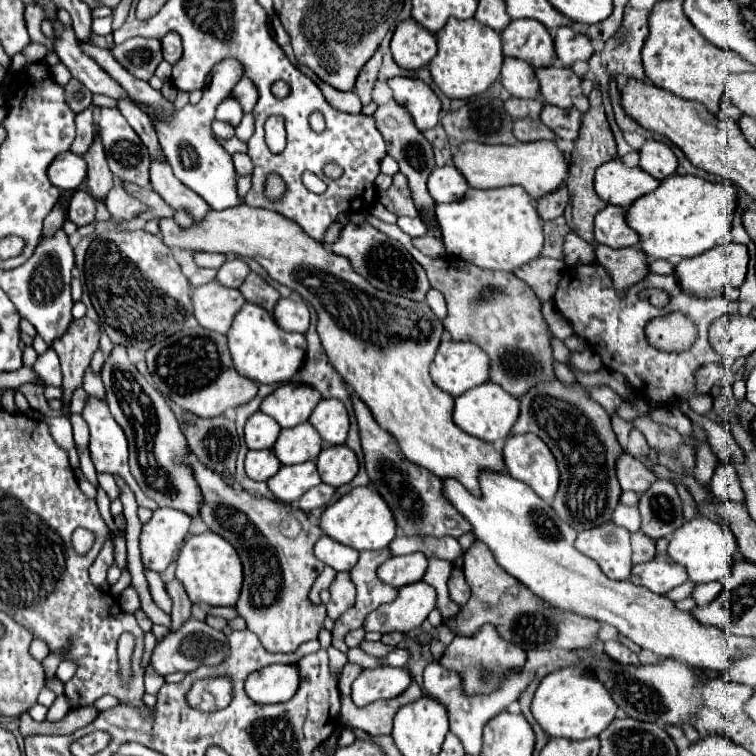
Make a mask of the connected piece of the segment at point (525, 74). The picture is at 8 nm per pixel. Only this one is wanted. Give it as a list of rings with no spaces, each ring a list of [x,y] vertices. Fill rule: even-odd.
[[[506,57],[502,65],[502,85],[512,97],[520,99],[540,99],[540,83],[534,75],[534,69],[520,59]]]

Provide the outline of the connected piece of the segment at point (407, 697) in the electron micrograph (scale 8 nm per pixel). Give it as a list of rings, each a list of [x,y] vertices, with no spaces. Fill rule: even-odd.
[[[416,681],[398,697],[388,699],[388,701],[376,701],[370,703],[368,707],[356,707],[350,697],[342,697],[342,711],[340,711],[340,721],[344,725],[350,725],[354,729],[360,729],[368,735],[390,735],[392,731],[392,719],[396,711],[422,697],[420,687]]]

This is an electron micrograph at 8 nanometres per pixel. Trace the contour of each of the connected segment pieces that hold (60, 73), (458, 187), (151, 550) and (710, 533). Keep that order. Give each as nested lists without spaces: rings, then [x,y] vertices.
[[[58,63],[58,65],[50,67],[50,71],[52,71],[52,77],[54,77],[54,81],[56,81],[58,85],[66,85],[66,83],[72,79],[72,75],[70,75],[70,71],[64,67],[64,63]]]
[[[454,165],[436,167],[428,179],[428,191],[436,203],[450,203],[460,199],[468,189],[464,175]]]
[[[156,509],[152,519],[144,523],[140,535],[144,567],[162,573],[174,561],[178,547],[184,543],[190,521],[190,515],[176,509]]]
[[[694,517],[692,521],[684,523],[676,533],[674,539],[668,545],[668,555],[676,561],[686,565],[688,577],[694,583],[708,583],[708,581],[722,581],[730,575],[734,557],[736,557],[736,537],[732,531],[708,517]]]

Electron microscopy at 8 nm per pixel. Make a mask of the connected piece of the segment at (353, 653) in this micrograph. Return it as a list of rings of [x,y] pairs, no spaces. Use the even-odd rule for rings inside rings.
[[[360,647],[350,649],[350,651],[346,653],[346,657],[348,657],[348,661],[350,661],[350,663],[360,665],[362,669],[368,669],[368,667],[378,667],[378,665],[380,665],[378,657],[370,657],[370,655],[368,655],[368,653],[364,653]]]

